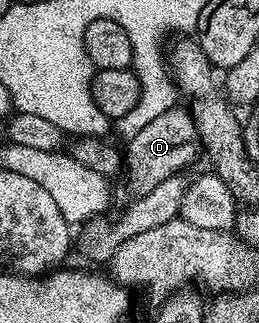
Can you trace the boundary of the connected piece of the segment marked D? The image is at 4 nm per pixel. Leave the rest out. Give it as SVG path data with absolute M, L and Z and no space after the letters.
M173 107L162 111L158 119L150 119L138 135L134 135L127 142L126 149L126 173L128 178L124 185L128 188L129 198L138 198L152 192L158 183L165 181L167 177L175 177L183 174L184 168L196 157L196 152L201 152L202 146L196 133L196 124L192 114L184 107Z

